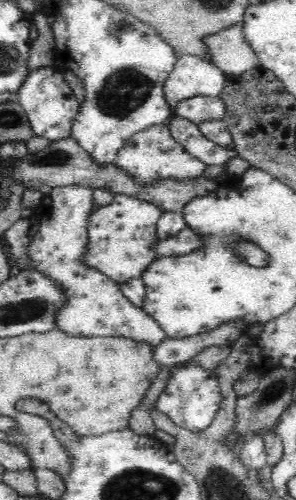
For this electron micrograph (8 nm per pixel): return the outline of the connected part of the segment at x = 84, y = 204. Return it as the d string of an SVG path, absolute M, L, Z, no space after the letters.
M74 184L53 188L50 195L44 196L41 204L49 209L49 224L39 226L36 231L29 249L30 261L36 267L35 271L54 277L68 293L68 302L56 313L61 331L75 337L124 337L159 345L168 338L163 328L144 309L131 304L123 296L119 284L81 264L81 257L87 250L87 219L93 209L94 189L85 184Z

